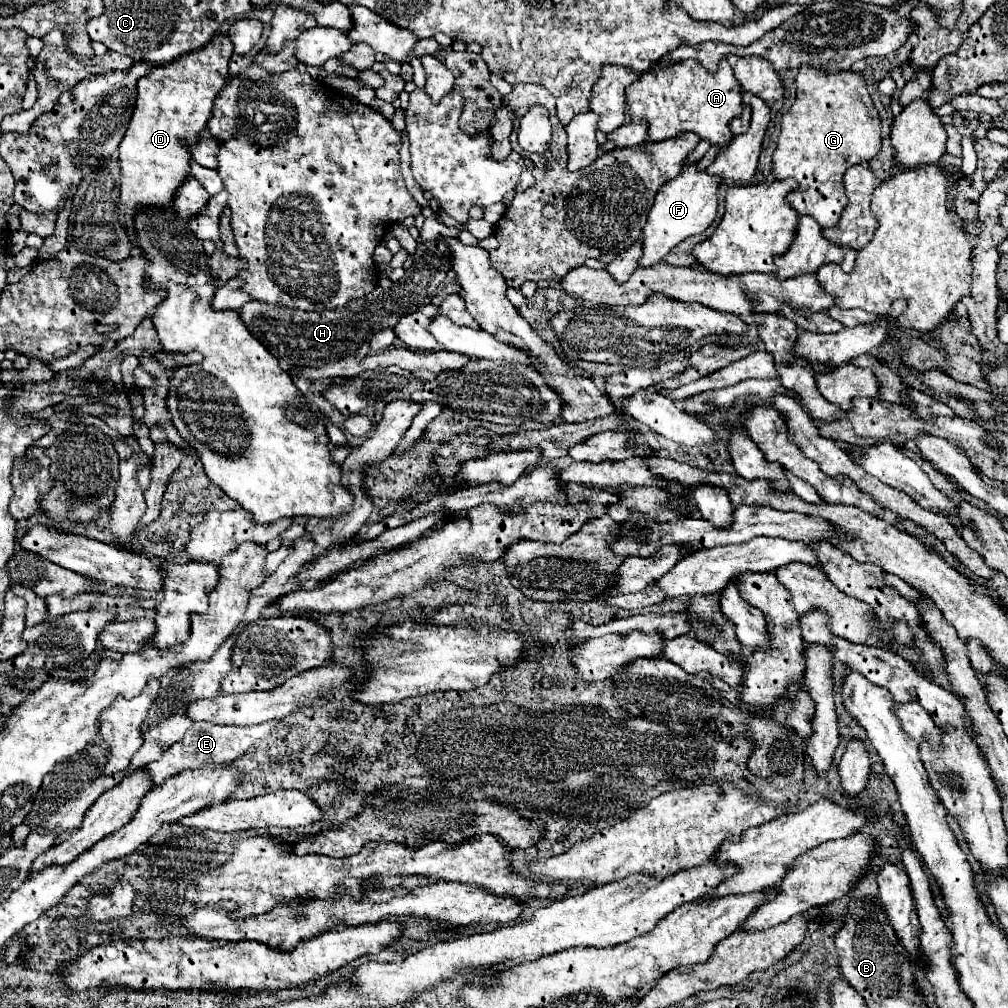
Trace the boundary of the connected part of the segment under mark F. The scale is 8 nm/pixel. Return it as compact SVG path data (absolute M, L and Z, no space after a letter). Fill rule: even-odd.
M689 164L677 178L663 184L655 196L655 204L649 210L647 224L643 228L643 256L641 266L651 266L661 262L673 246L681 240L701 234L709 228L709 224L717 216L717 202L719 202L719 184L721 178L709 172L699 172L697 164Z

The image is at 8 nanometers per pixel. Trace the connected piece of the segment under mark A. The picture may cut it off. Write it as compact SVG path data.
M683 60L683 62L675 62L675 64L663 64L663 66L659 66L659 62L655 62L655 66L651 66L651 70L643 72L643 76L639 80L635 80L633 84L629 84L625 88L625 96L627 96L631 120L647 120L651 142L673 138L683 132L697 132L701 138L707 138L711 144L725 148L731 140L729 120L739 116L739 112L743 110L743 94L741 94L739 82L735 80L727 60L719 62L717 72L709 72L703 64L697 64L697 60Z

